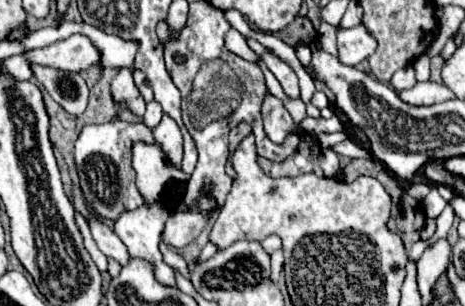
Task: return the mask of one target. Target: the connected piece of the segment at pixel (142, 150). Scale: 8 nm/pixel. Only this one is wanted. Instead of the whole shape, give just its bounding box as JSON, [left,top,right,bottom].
[133,143,190,205]

